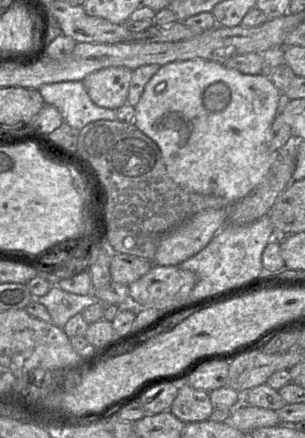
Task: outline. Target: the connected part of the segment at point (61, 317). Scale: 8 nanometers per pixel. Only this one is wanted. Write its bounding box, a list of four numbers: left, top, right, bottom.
[34,285,103,328]

